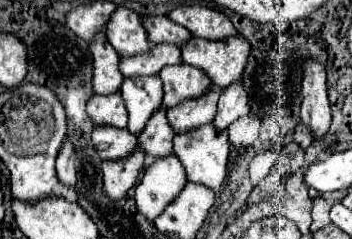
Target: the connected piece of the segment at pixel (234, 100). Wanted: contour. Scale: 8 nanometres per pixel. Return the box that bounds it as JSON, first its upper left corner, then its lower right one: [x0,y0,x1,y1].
[214,80,250,130]

